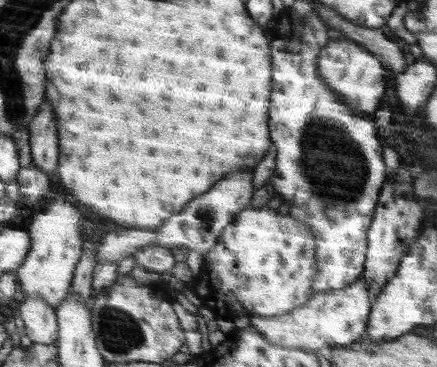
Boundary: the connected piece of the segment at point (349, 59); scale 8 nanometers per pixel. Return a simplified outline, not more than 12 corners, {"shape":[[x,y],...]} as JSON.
{"shape":[[351,39],[331,41],[320,76],[347,106],[374,114],[385,70]]}

